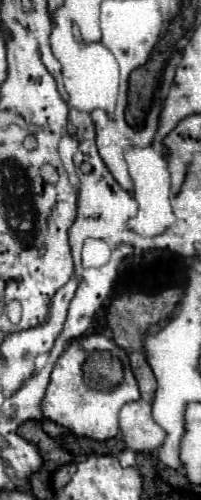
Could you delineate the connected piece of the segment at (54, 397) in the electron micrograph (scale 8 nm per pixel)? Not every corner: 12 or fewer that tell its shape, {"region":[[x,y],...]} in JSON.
{"region":[[87,340],[59,356],[43,416],[95,440],[115,438],[119,410],[139,400],[131,370],[119,388],[83,384]]}

